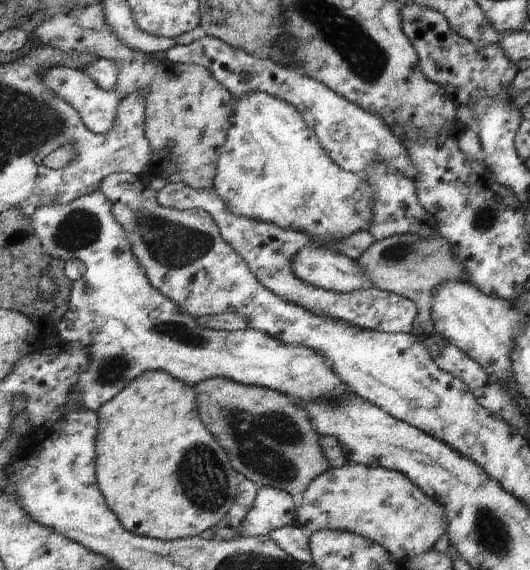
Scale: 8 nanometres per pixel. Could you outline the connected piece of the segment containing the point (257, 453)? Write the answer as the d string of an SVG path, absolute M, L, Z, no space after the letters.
M219 377L195 386L199 395L199 410L204 425L216 436L231 456L232 467L260 487L275 487L303 498L312 482L332 468L323 452L323 436L314 427L309 413L293 398L267 387L244 385Z

